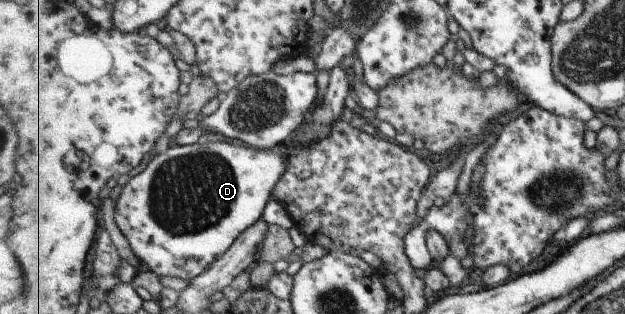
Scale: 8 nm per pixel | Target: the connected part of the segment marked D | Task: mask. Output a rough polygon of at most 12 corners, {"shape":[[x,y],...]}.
{"shape":[[350,66],[258,150],[176,145],[114,219],[159,277],[206,272],[262,218],[292,154],[332,134]]}

